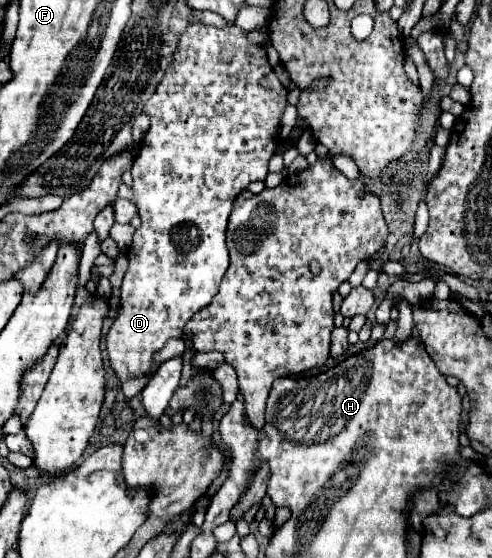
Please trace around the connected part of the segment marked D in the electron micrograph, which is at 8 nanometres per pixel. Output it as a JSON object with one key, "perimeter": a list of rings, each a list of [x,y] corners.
{"perimeter":[[[193,23],[193,25],[187,27],[187,31],[183,31],[183,35],[177,43],[177,51],[173,55],[173,61],[167,67],[167,71],[165,71],[165,75],[159,83],[159,89],[153,93],[153,97],[143,107],[143,113],[149,115],[151,125],[149,125],[149,131],[145,133],[145,137],[141,141],[141,151],[139,151],[139,155],[133,163],[133,169],[131,169],[131,175],[135,179],[133,193],[135,193],[135,199],[139,201],[139,215],[141,215],[143,223],[135,231],[133,245],[131,245],[129,255],[127,255],[129,269],[127,269],[127,275],[123,279],[123,287],[121,287],[121,293],[123,293],[121,295],[121,301],[123,301],[121,311],[117,313],[117,319],[113,321],[113,327],[109,329],[109,335],[107,335],[109,361],[111,361],[111,367],[113,367],[113,371],[117,373],[117,377],[121,381],[125,381],[129,377],[135,377],[135,375],[145,375],[149,371],[151,363],[153,363],[153,353],[159,351],[167,343],[167,339],[171,339],[171,337],[181,339],[185,323],[197,311],[207,307],[211,303],[211,299],[217,295],[219,283],[221,283],[221,279],[223,279],[227,267],[229,267],[229,255],[227,255],[227,245],[225,245],[225,229],[227,229],[227,219],[229,219],[229,213],[231,213],[233,199],[243,189],[247,189],[247,185],[251,181],[263,181],[265,179],[269,159],[277,151],[277,129],[279,129],[279,121],[281,121],[281,115],[283,115],[285,107],[287,107],[287,87],[273,73],[273,69],[267,61],[265,49],[247,39],[247,31],[243,31],[237,25],[227,25],[227,27],[219,29],[219,27],[207,27],[207,25],[201,25],[201,23]]]}

